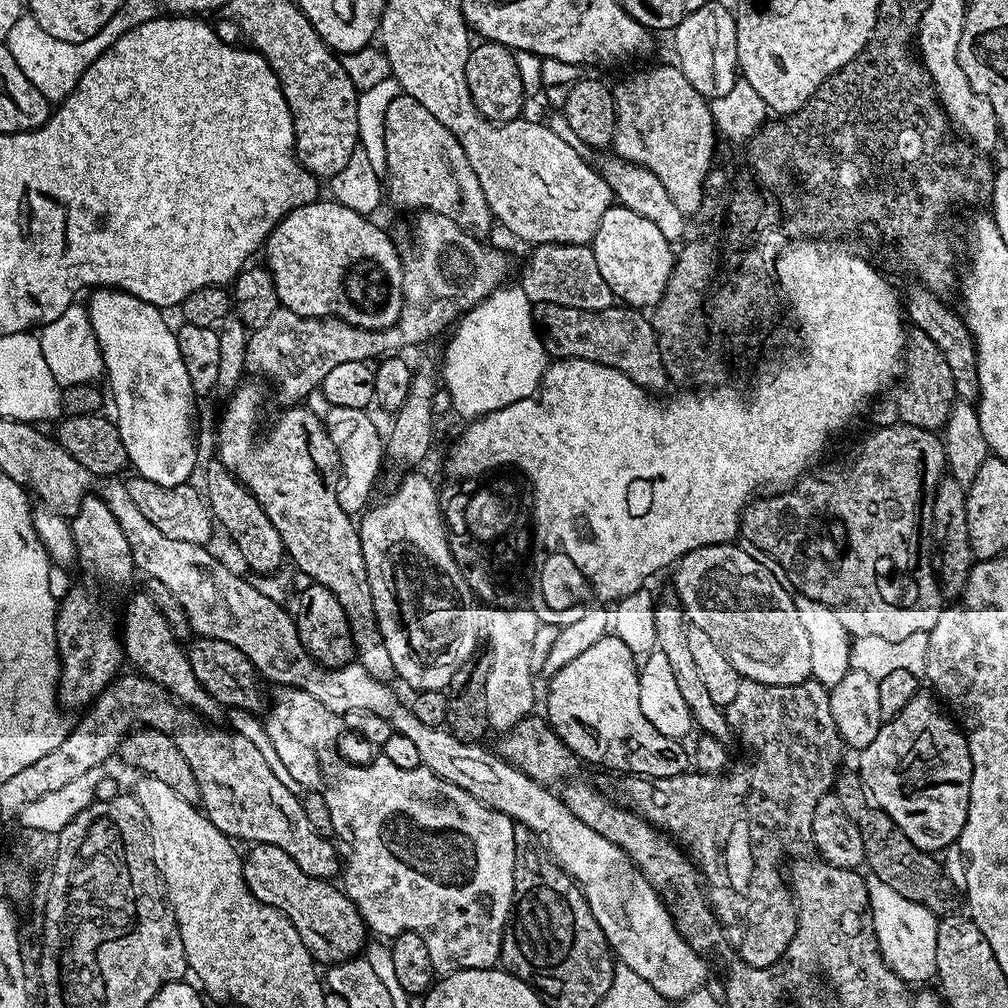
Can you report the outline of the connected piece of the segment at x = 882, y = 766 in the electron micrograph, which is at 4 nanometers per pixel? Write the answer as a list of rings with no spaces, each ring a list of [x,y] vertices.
[[[917,692],[893,720],[881,723],[878,738],[859,756],[858,775],[872,802],[894,818],[914,846],[940,854],[943,848],[959,841],[970,802],[972,763],[968,737],[935,695]]]

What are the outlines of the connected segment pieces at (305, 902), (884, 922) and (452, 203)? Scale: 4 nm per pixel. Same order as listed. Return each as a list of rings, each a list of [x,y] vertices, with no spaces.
[[[253,843],[247,850],[248,853],[243,853],[242,863],[250,894],[254,894],[258,902],[274,906],[290,918],[294,930],[298,930],[298,938],[302,938],[313,960],[331,966],[359,957],[365,951],[364,920],[352,899],[337,885],[335,888],[335,883],[308,877],[295,865],[294,859],[276,846]]]
[[[867,877],[869,910],[873,912],[874,932],[882,958],[890,970],[904,980],[908,986],[924,984],[936,974],[938,962],[938,916],[910,898],[902,898],[898,890],[886,886],[878,877]]]
[[[403,94],[393,95],[384,109],[384,172],[386,173],[386,196],[400,208],[416,208],[427,210],[450,218],[458,226],[465,228],[470,235],[477,238],[487,237],[487,232],[494,228],[494,217],[486,202],[486,194],[482,194],[482,182],[478,182],[478,174],[474,174],[474,166],[466,158],[458,138],[422,106],[414,98]]]

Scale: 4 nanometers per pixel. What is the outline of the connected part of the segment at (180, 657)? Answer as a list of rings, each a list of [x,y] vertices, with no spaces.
[[[136,596],[128,604],[128,609],[124,612],[124,632],[122,628],[122,652],[133,664],[131,666],[141,676],[146,679],[152,679],[156,684],[160,684],[176,702],[179,702],[185,708],[191,709],[201,717],[212,716],[218,711],[218,705],[212,697],[206,694],[206,690],[194,678],[194,672],[190,670],[187,653],[182,649],[182,644],[176,641],[176,636],[172,633],[172,628],[168,625],[163,614],[156,609],[155,604],[146,596]]]

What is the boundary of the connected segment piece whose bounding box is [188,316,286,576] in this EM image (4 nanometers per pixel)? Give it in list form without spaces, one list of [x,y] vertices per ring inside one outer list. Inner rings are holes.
[[[229,316],[223,321],[218,328],[219,340],[218,340],[218,373],[217,381],[211,388],[208,397],[203,399],[203,404],[196,412],[197,429],[197,446],[195,452],[195,464],[191,470],[191,474],[188,478],[188,484],[195,493],[203,495],[205,498],[205,505],[209,510],[209,515],[212,516],[213,521],[220,527],[224,528],[225,532],[230,536],[234,542],[243,562],[254,572],[258,573],[258,576],[270,576],[281,562],[284,562],[285,550],[284,543],[281,542],[281,536],[274,528],[273,523],[267,518],[265,511],[262,510],[261,504],[250,495],[248,489],[236,479],[232,472],[226,470],[222,465],[220,457],[216,454],[216,432],[215,426],[218,422],[218,408],[215,408],[216,402],[218,404],[223,403],[240,386],[243,378],[246,374],[245,358],[246,358],[246,346],[248,345],[248,329],[243,322],[235,316]]]

